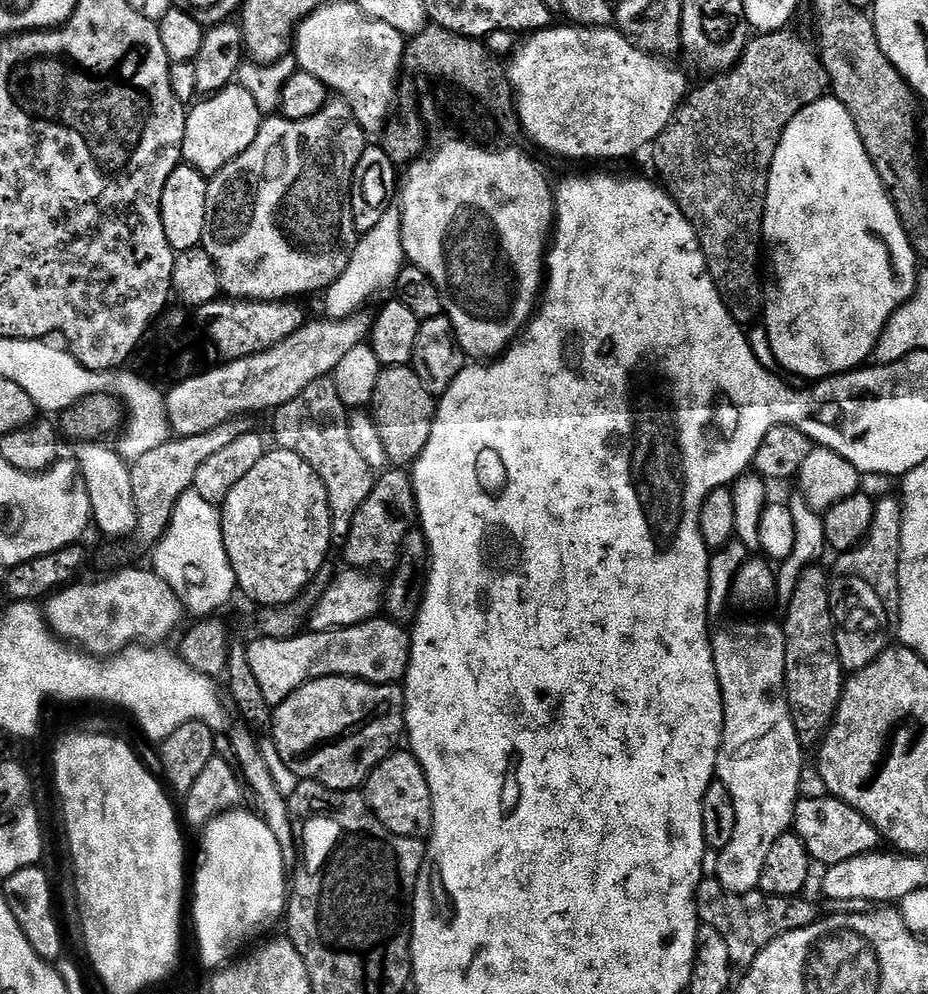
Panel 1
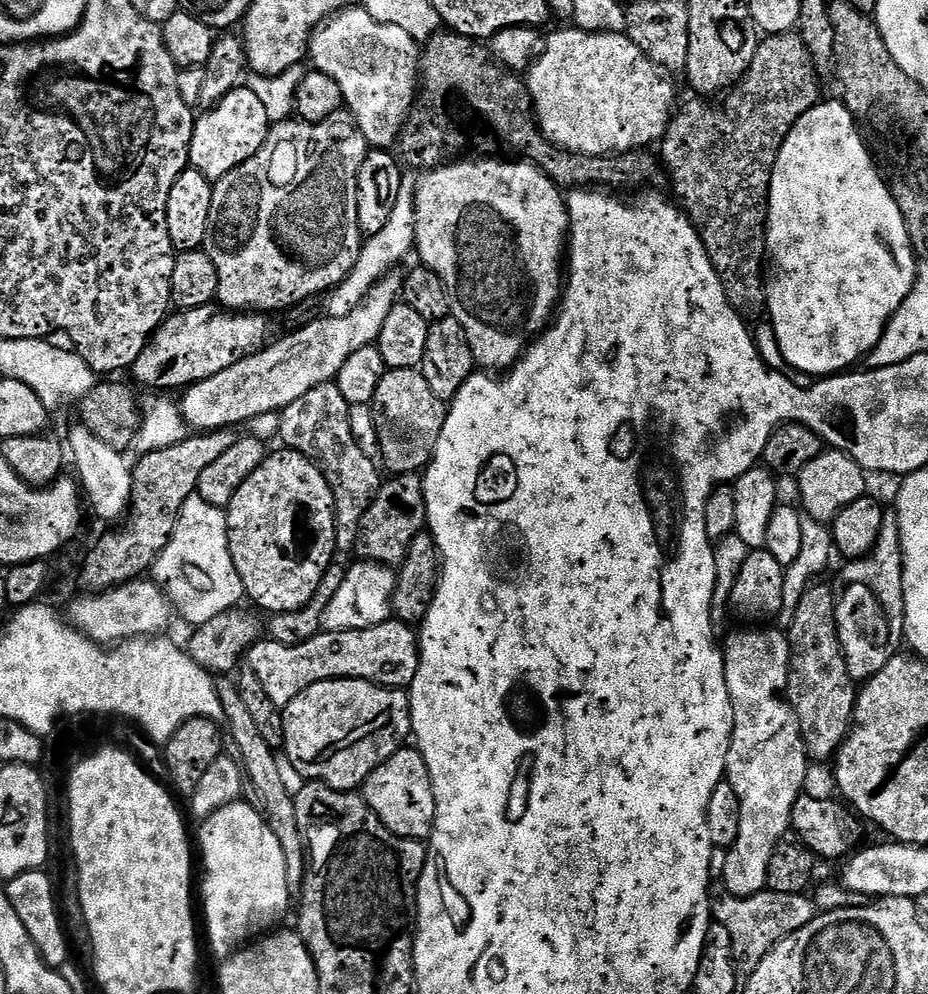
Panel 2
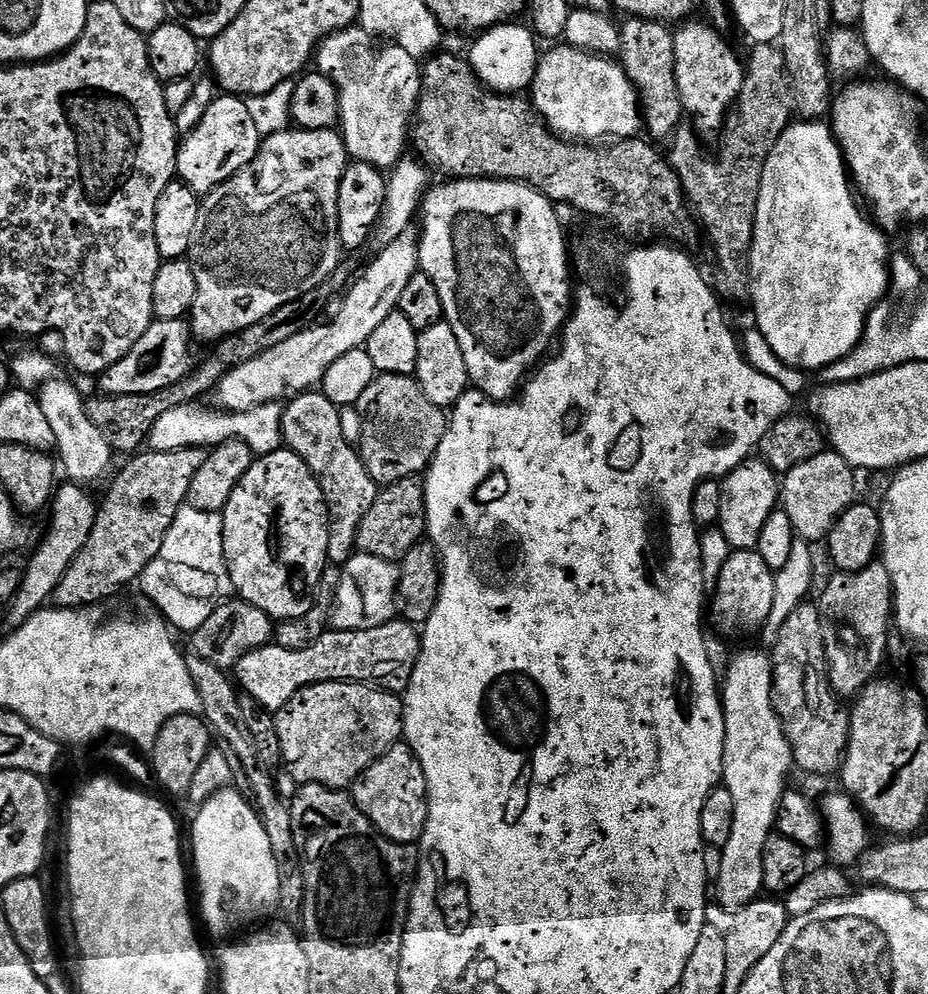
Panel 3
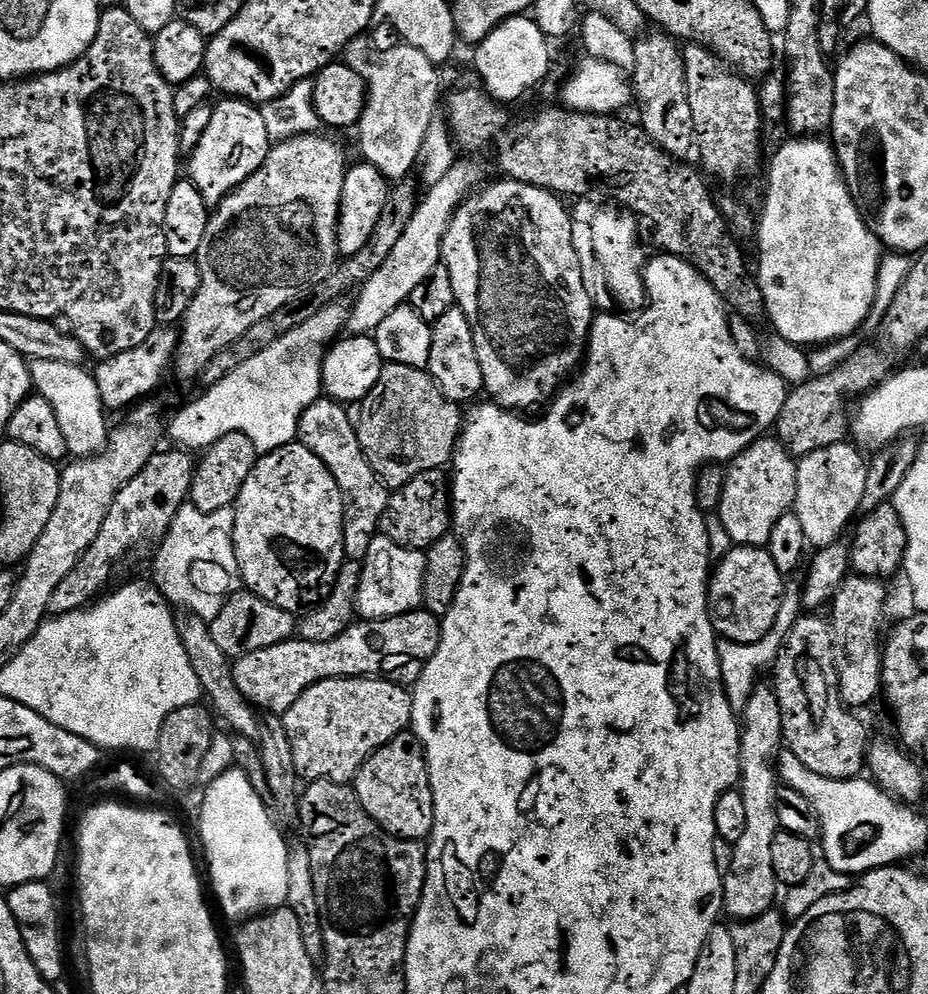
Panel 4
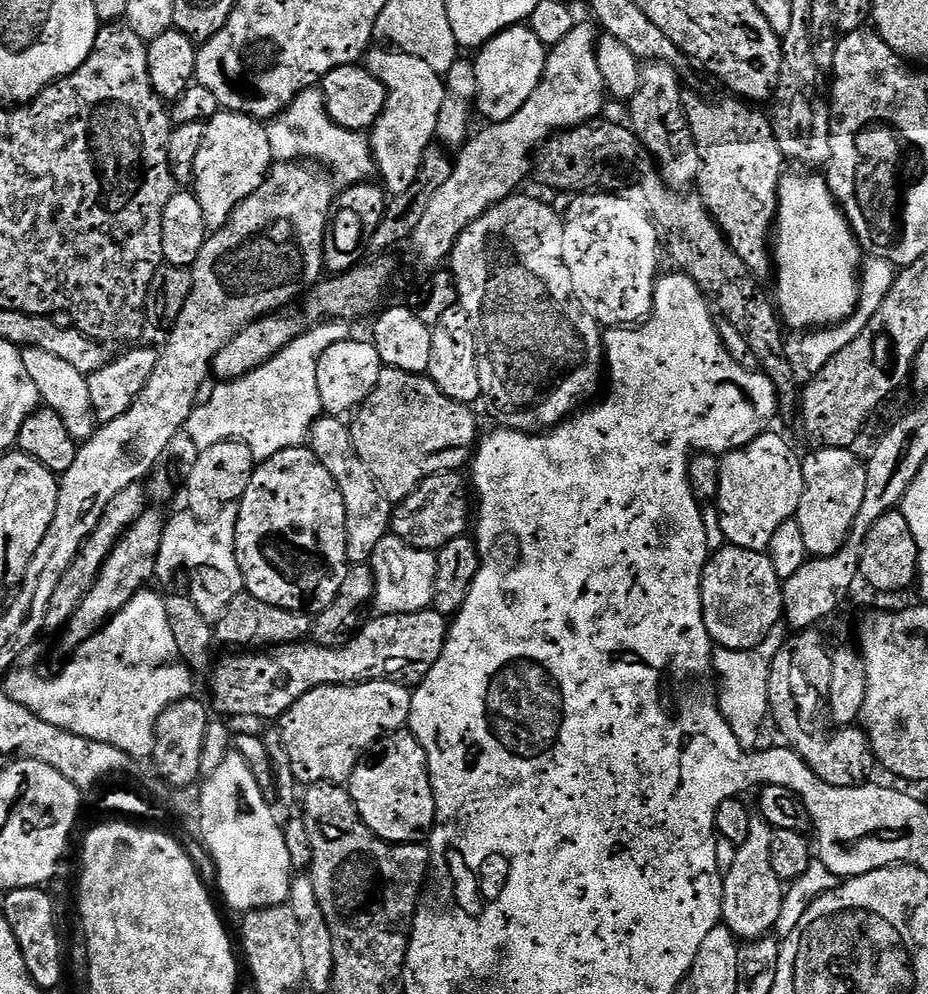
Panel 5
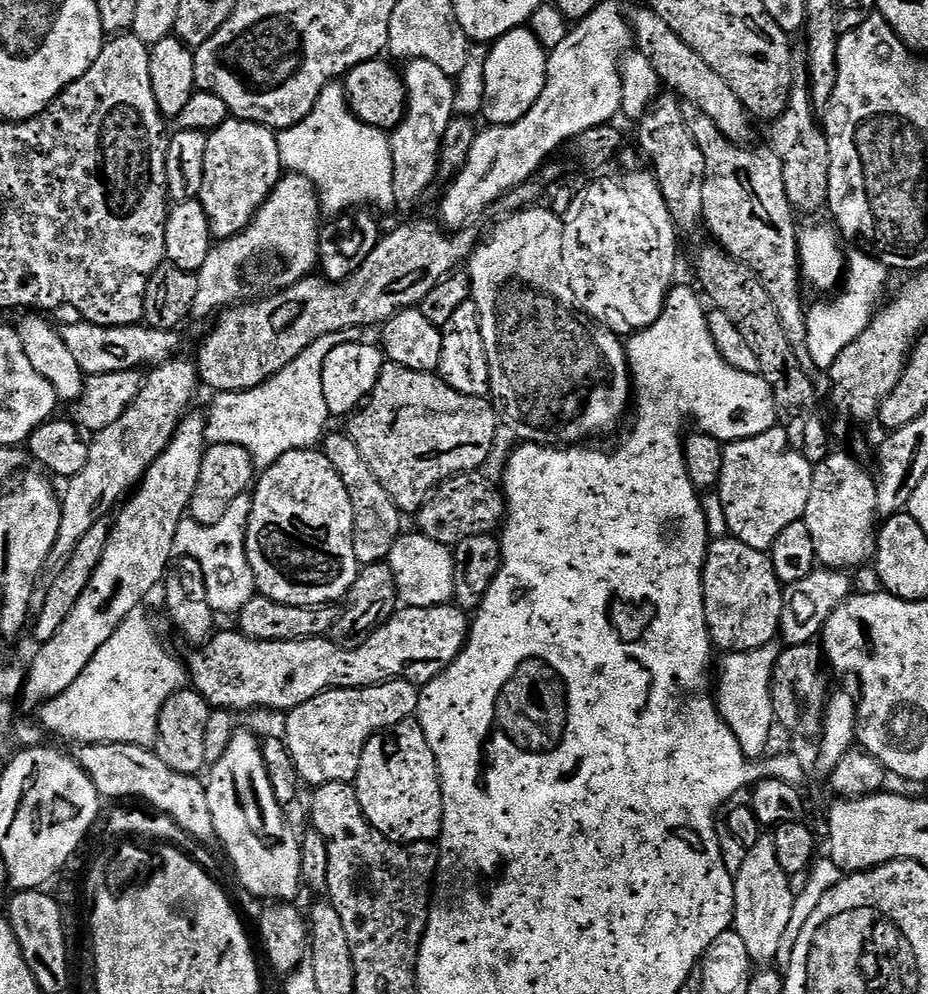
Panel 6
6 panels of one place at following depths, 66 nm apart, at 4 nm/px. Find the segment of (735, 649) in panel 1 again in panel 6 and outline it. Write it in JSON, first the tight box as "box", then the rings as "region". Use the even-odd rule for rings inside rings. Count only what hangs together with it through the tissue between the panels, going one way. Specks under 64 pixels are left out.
{"box":[732,835,794,961],"region":[[[761,835],[754,847],[743,853],[744,861],[740,869],[735,869],[734,879],[734,914],[732,922],[738,938],[742,938],[742,946],[748,951],[749,961],[775,961],[779,950],[779,939],[786,934],[790,922],[791,908],[794,899],[790,878],[778,866],[778,856],[774,854],[771,835]]]}

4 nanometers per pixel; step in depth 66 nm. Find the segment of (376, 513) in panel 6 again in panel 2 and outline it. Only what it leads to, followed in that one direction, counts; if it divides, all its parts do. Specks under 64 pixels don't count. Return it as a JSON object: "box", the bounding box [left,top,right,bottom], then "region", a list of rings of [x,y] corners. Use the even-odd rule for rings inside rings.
{"box":[279,382,382,554],"region":[[[333,382],[314,386],[314,390],[302,394],[298,402],[290,402],[290,406],[279,413],[279,439],[284,440],[283,447],[301,452],[307,460],[312,461],[330,486],[336,509],[336,551],[340,554],[351,553],[355,549],[358,526],[382,483],[377,461],[372,461],[360,449],[352,433],[352,416],[348,412],[351,412],[350,406]]]}

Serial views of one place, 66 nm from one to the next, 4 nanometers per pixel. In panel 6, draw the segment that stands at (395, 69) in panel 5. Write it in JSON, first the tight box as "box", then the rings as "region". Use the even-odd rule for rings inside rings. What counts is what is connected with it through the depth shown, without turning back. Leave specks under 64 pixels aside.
{"box":[390,60,454,201],"region":[[[410,60],[403,65],[402,79],[406,93],[404,120],[391,129],[390,145],[394,168],[394,190],[397,201],[416,200],[436,180],[436,168],[441,167],[440,136],[452,121],[454,111],[453,81],[438,66],[425,60]]]}

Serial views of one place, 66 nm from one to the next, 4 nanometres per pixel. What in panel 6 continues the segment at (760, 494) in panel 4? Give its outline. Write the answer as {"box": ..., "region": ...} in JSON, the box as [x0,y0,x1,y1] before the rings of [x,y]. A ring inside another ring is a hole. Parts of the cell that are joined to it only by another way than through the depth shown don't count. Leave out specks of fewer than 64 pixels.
{"box":[716,427,813,551],"region":[[[775,427],[754,438],[729,441],[723,450],[722,472],[716,494],[720,497],[731,537],[760,551],[769,551],[775,538],[786,526],[801,521],[813,486],[813,463],[791,449],[784,428]]]}

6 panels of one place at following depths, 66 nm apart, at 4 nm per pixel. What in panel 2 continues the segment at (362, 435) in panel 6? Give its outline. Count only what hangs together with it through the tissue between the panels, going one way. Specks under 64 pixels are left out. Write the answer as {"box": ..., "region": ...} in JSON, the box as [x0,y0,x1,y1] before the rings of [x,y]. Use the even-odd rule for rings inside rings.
{"box":[370,368,446,474],"region":[[[393,368],[385,371],[370,405],[376,440],[380,443],[379,459],[392,474],[416,474],[428,467],[440,437],[446,415],[445,401],[430,390],[420,368]]]}

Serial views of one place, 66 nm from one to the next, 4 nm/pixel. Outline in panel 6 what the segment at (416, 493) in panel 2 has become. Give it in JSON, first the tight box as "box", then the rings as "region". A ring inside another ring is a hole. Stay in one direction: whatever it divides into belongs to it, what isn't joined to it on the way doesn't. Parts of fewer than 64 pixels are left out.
{"box":[414,470,506,546],"region":[[[480,470],[460,472],[449,480],[443,480],[436,489],[429,492],[428,499],[420,505],[414,516],[418,532],[447,546],[458,545],[466,538],[495,533],[503,525],[506,515],[504,494],[484,474]]]}

